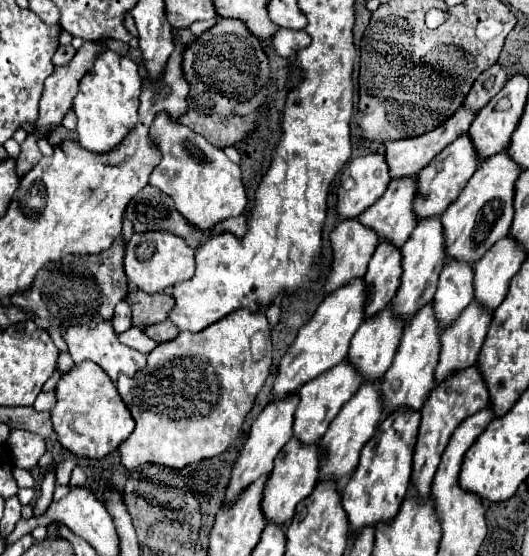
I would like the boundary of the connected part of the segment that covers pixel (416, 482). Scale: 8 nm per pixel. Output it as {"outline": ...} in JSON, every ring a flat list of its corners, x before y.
{"outline":[[471,366,467,370,461,370,445,380,445,384,439,384,427,398,425,406,421,408,421,424,419,424,419,436,413,452,413,472,411,472,411,486,417,488,417,496,421,502,429,498,429,486,433,480,433,474,439,466,441,454,445,446,449,444,449,438,453,430,469,416,477,414,487,406,489,394,485,394,485,382,481,382,481,374,477,374,477,366]]}

